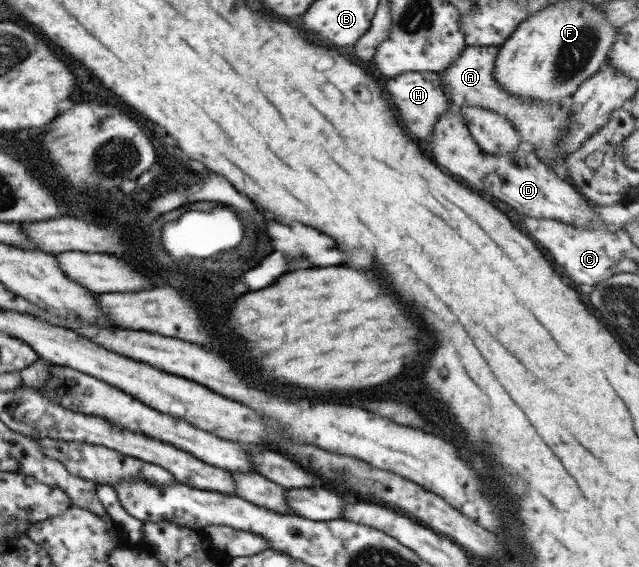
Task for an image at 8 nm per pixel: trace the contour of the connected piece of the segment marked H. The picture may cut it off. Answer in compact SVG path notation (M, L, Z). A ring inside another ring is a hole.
M430 71L422 72L405 72L396 76L396 78L388 78L384 82L384 90L390 96L390 102L396 108L398 120L402 122L402 126L406 128L408 134L416 136L416 138L428 138L432 132L432 124L436 119L448 108L453 105L442 93L441 78L439 73Z

